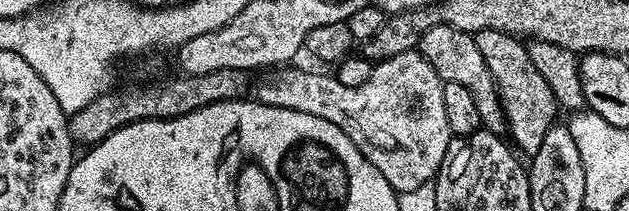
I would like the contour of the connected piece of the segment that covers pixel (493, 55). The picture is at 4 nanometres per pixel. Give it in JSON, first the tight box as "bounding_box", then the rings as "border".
{"bounding_box":[474,27,557,156],"border":[[[487,27],[484,31],[474,32],[474,37],[477,49],[481,49],[481,57],[485,57],[485,65],[489,65],[489,73],[493,77],[495,87],[499,90],[499,102],[503,104],[505,127],[508,132],[511,130],[510,142],[520,152],[523,150],[524,156],[535,155],[537,149],[541,149],[541,141],[545,141],[545,133],[549,133],[549,129],[557,121],[555,119],[557,104],[553,97],[553,89],[549,89],[545,77],[537,73],[533,61],[529,61],[526,46],[516,36]]]}

